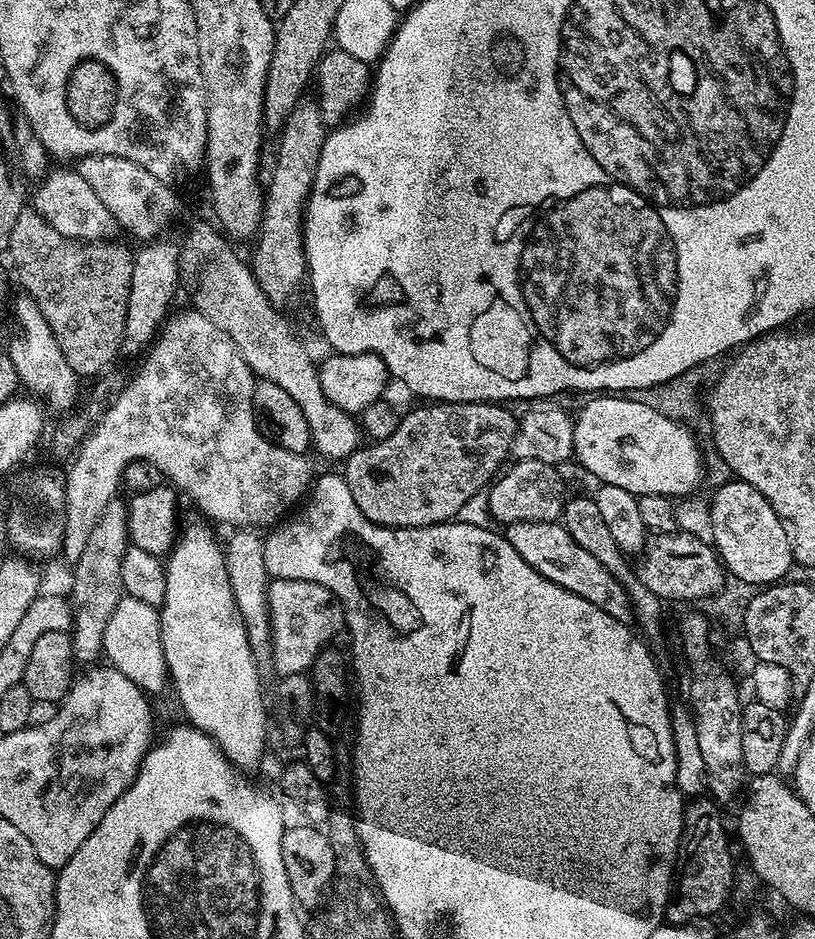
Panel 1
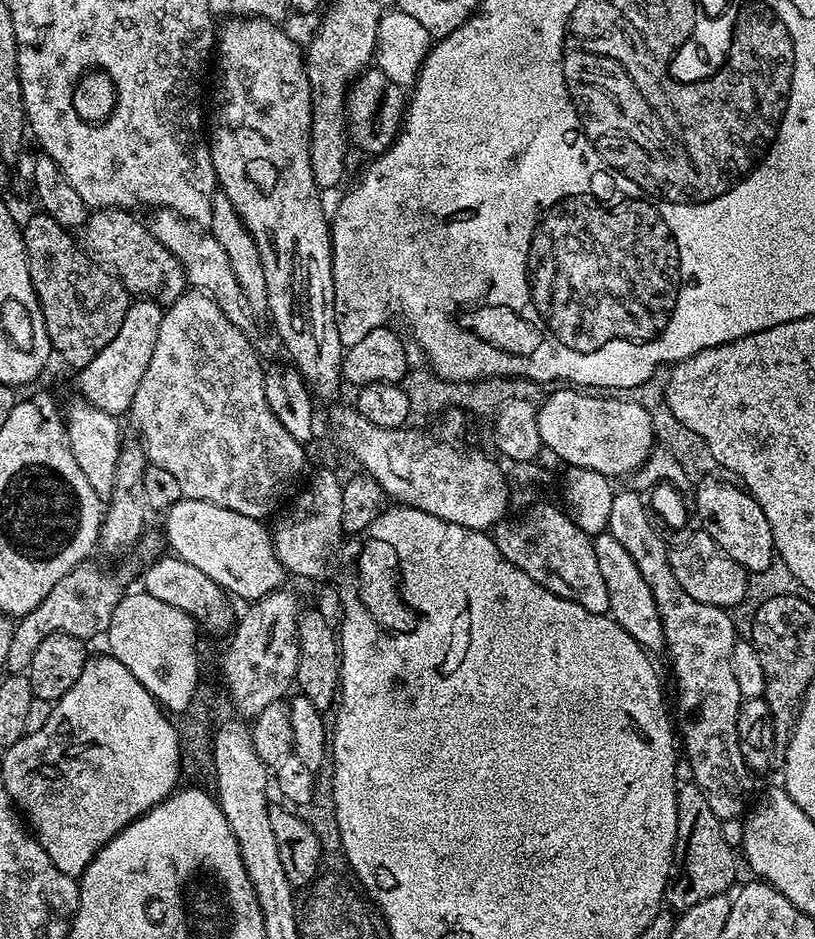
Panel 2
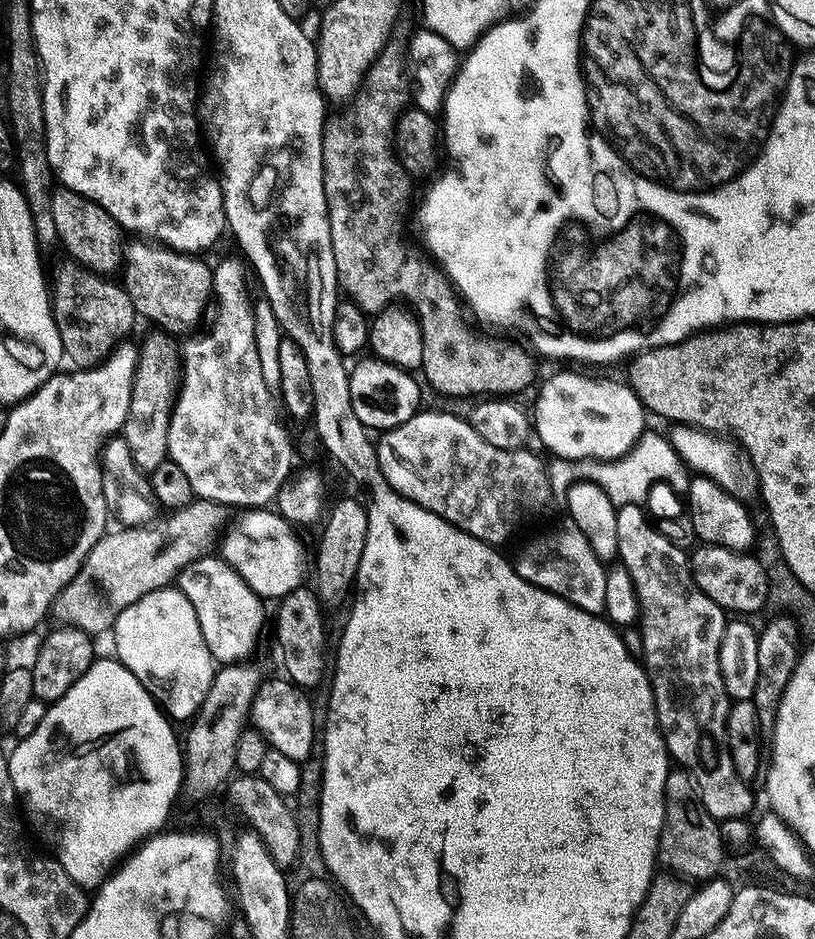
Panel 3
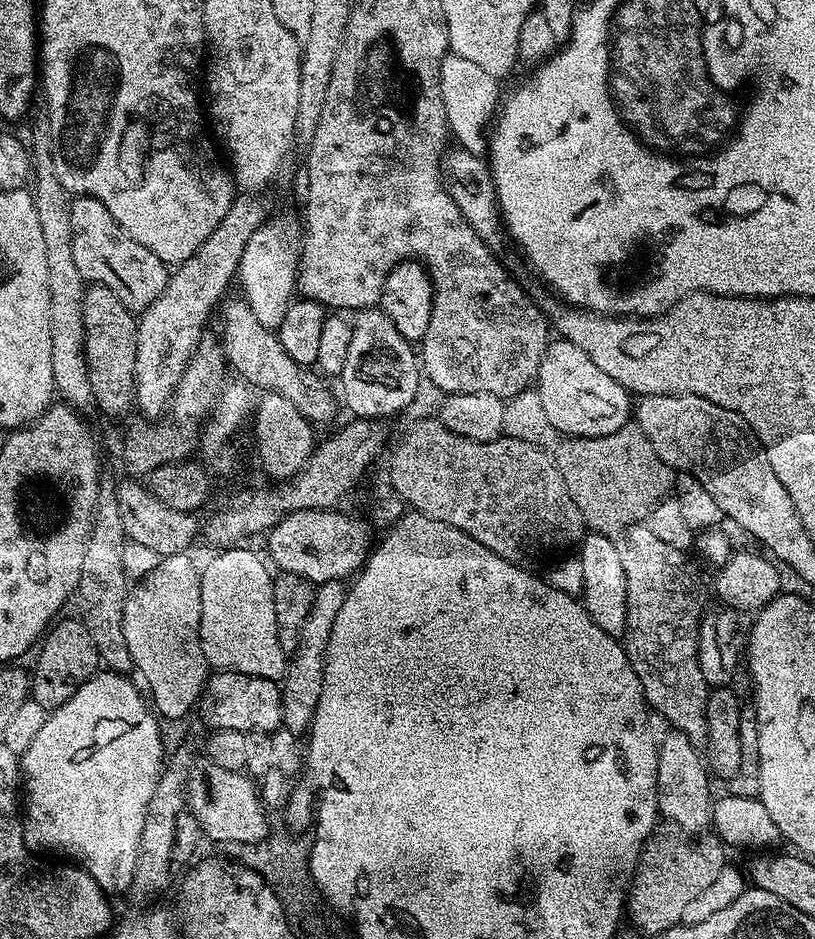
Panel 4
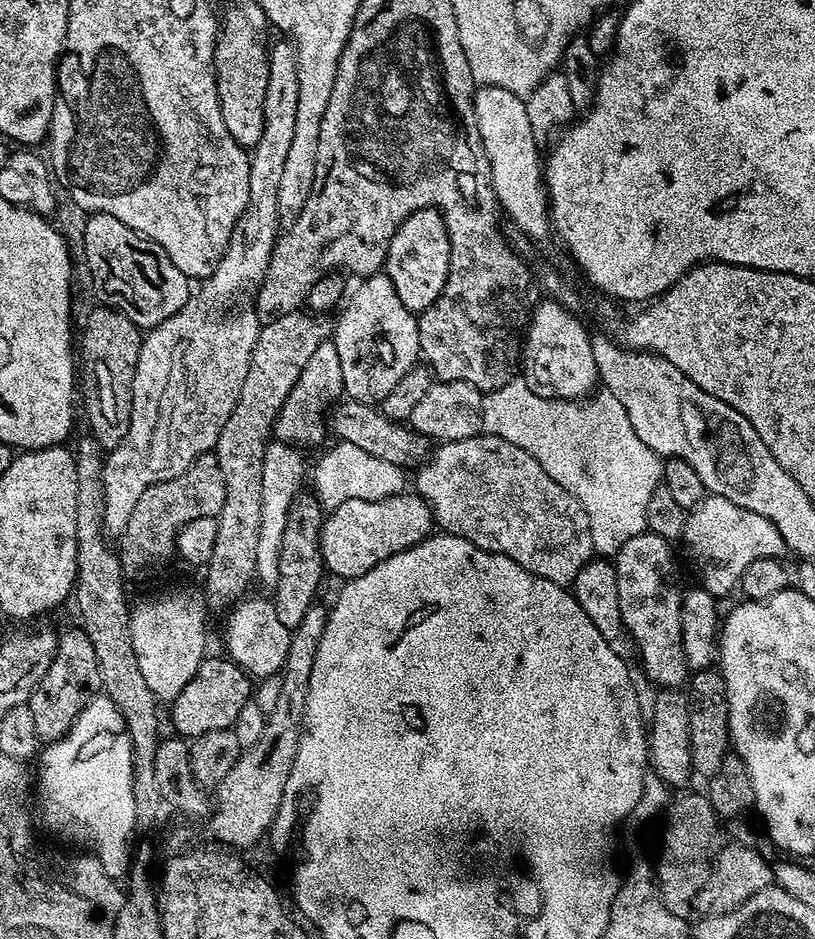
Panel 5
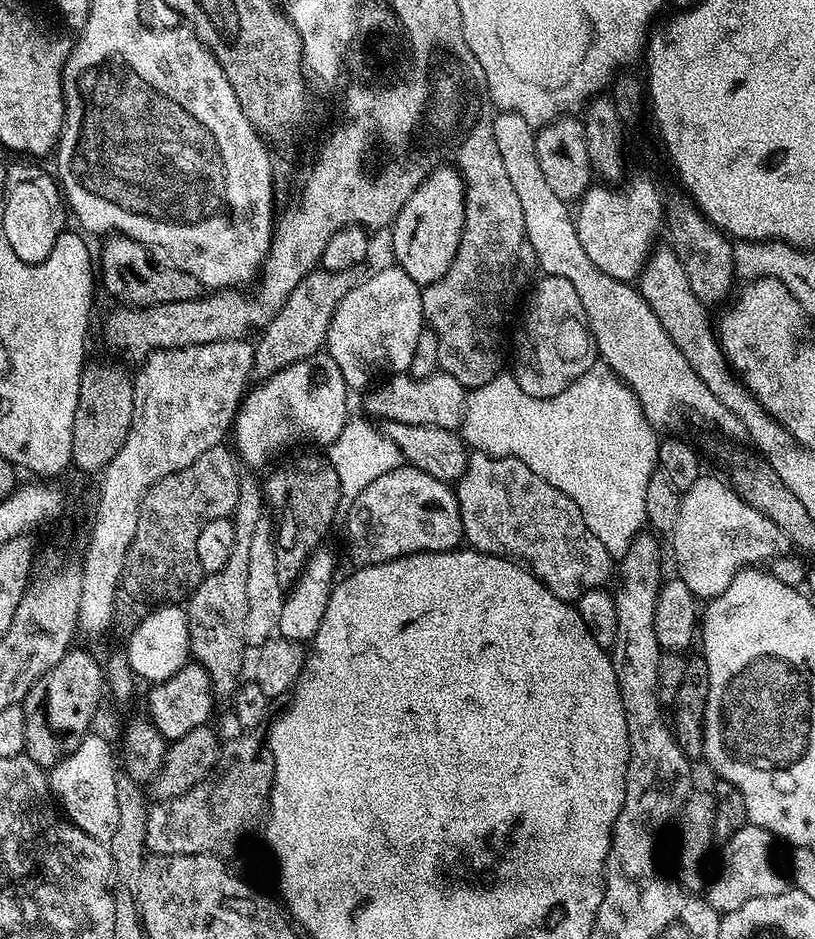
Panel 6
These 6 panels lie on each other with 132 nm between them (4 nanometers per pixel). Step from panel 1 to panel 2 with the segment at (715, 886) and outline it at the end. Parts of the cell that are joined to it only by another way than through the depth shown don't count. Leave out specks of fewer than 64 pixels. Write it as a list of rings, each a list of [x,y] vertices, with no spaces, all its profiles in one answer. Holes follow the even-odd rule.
[[[695,782],[687,783],[681,783],[676,793],[676,848],[672,852],[673,872],[668,875],[668,889],[664,892],[667,907],[672,910],[698,906],[705,898],[725,895],[736,880],[736,856],[724,841],[725,825],[710,810],[704,791]]]

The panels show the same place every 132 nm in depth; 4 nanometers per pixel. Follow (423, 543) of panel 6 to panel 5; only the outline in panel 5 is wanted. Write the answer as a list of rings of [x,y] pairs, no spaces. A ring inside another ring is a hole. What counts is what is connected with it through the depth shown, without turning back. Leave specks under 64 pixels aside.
[[[405,490],[385,500],[350,498],[350,502],[342,502],[342,506],[327,513],[320,529],[320,553],[324,556],[325,569],[347,582],[374,570],[386,558],[421,544],[433,528],[432,508],[415,491]]]

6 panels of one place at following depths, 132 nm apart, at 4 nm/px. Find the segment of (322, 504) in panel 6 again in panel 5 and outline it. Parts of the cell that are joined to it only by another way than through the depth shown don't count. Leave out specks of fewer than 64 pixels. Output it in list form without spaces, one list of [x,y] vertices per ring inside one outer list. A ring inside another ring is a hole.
[[[312,494],[297,496],[288,511],[288,529],[278,554],[278,582],[274,589],[274,603],[278,622],[282,622],[282,626],[289,630],[298,627],[306,610],[317,603],[316,591],[320,588],[320,579],[326,576],[324,556],[320,553],[320,529],[324,527],[325,519],[325,509]]]

